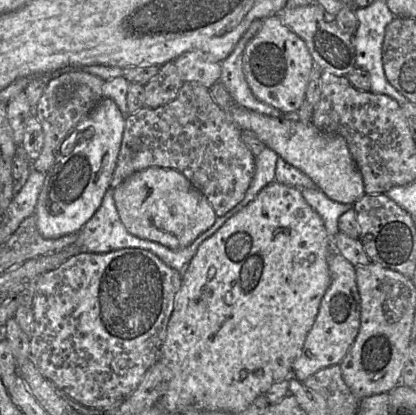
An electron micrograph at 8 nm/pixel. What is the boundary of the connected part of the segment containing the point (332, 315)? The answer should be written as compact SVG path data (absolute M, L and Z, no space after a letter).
M333 244L328 265L331 276L330 286L322 298L316 319L306 337L302 351L292 365L292 375L301 382L322 368L339 365L354 343L360 328L361 303L356 281L356 267L336 251Z

